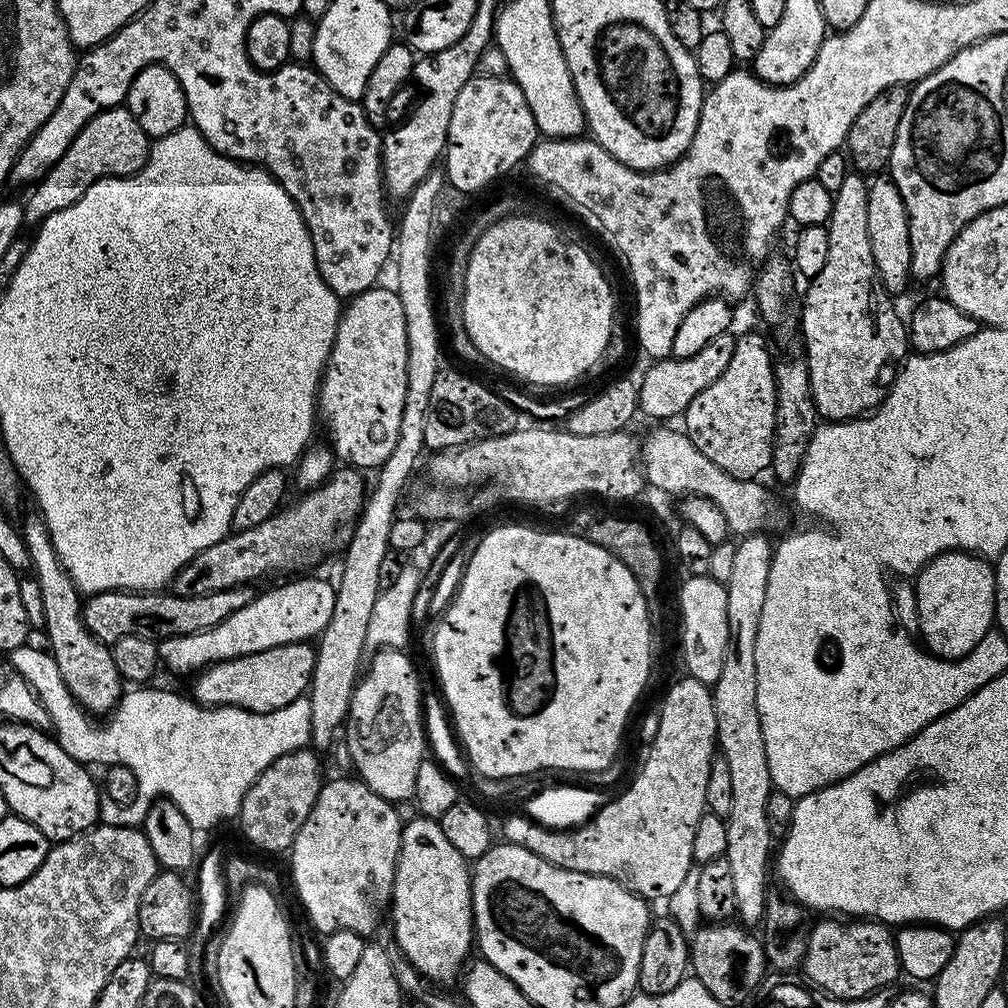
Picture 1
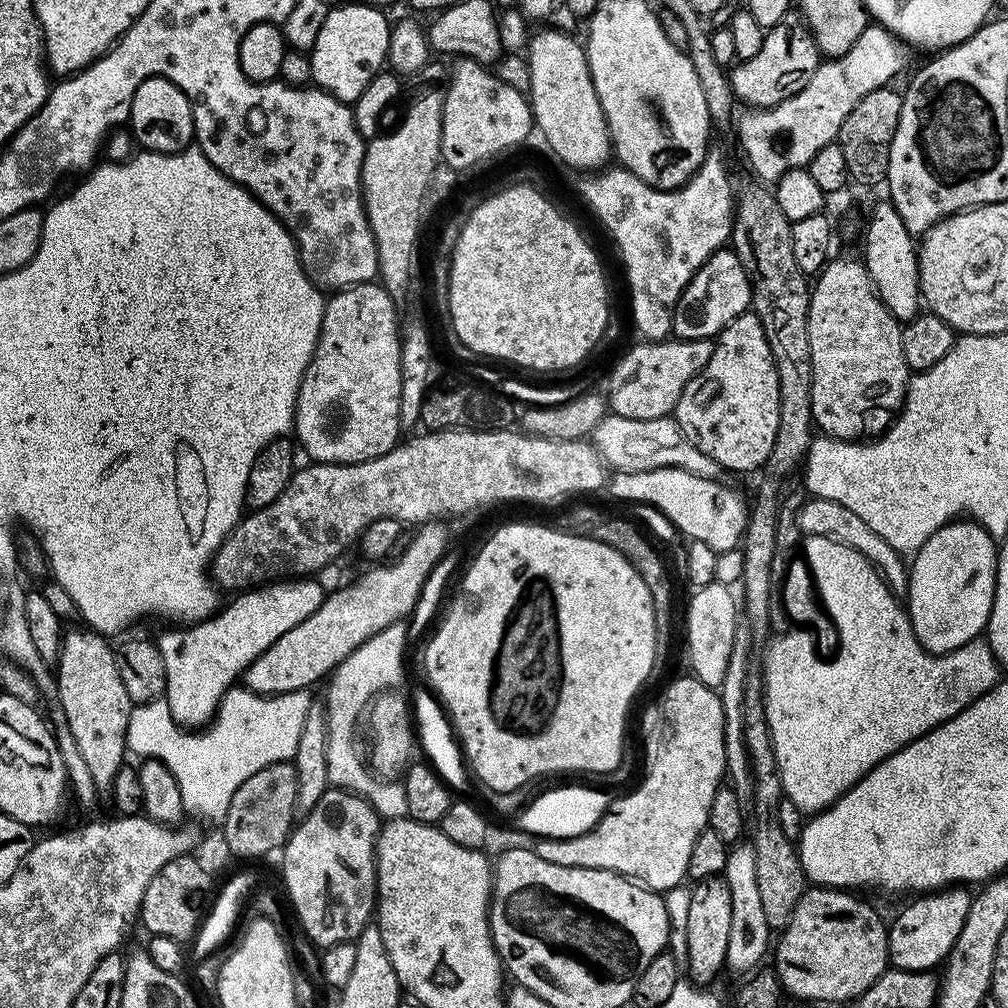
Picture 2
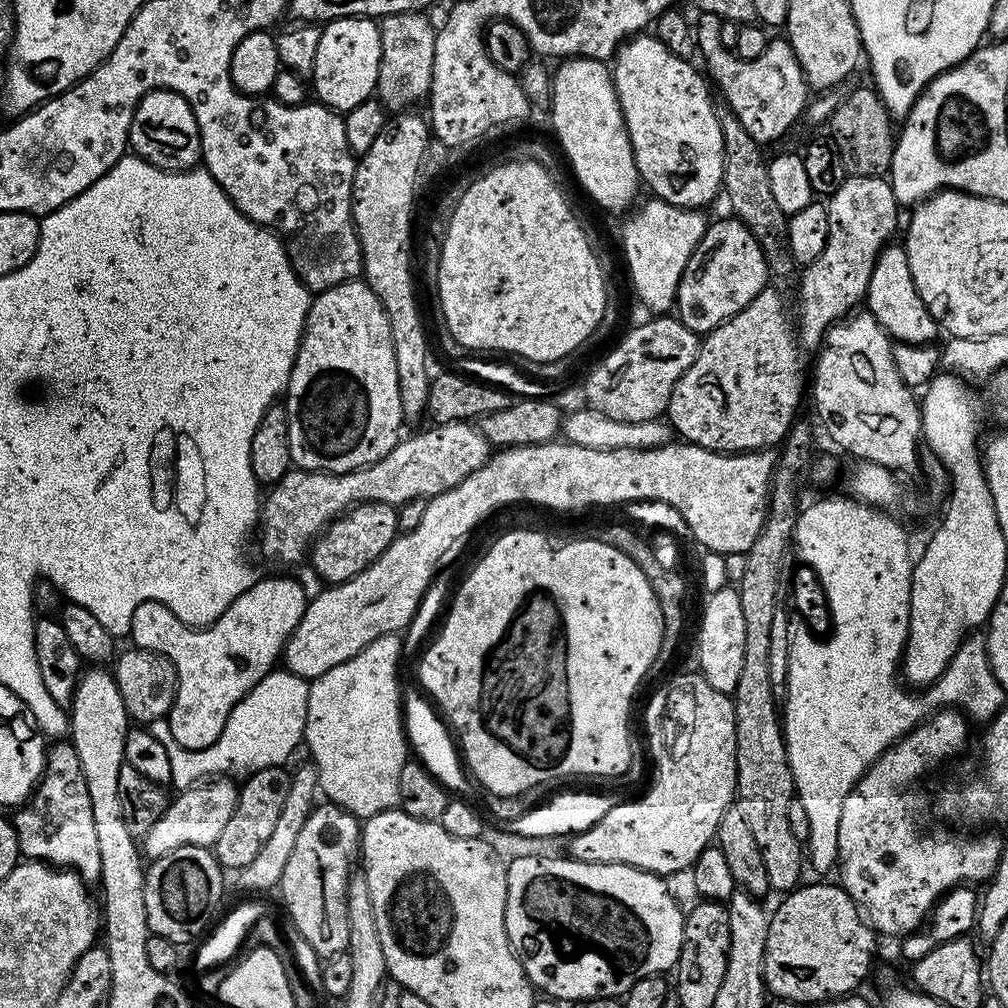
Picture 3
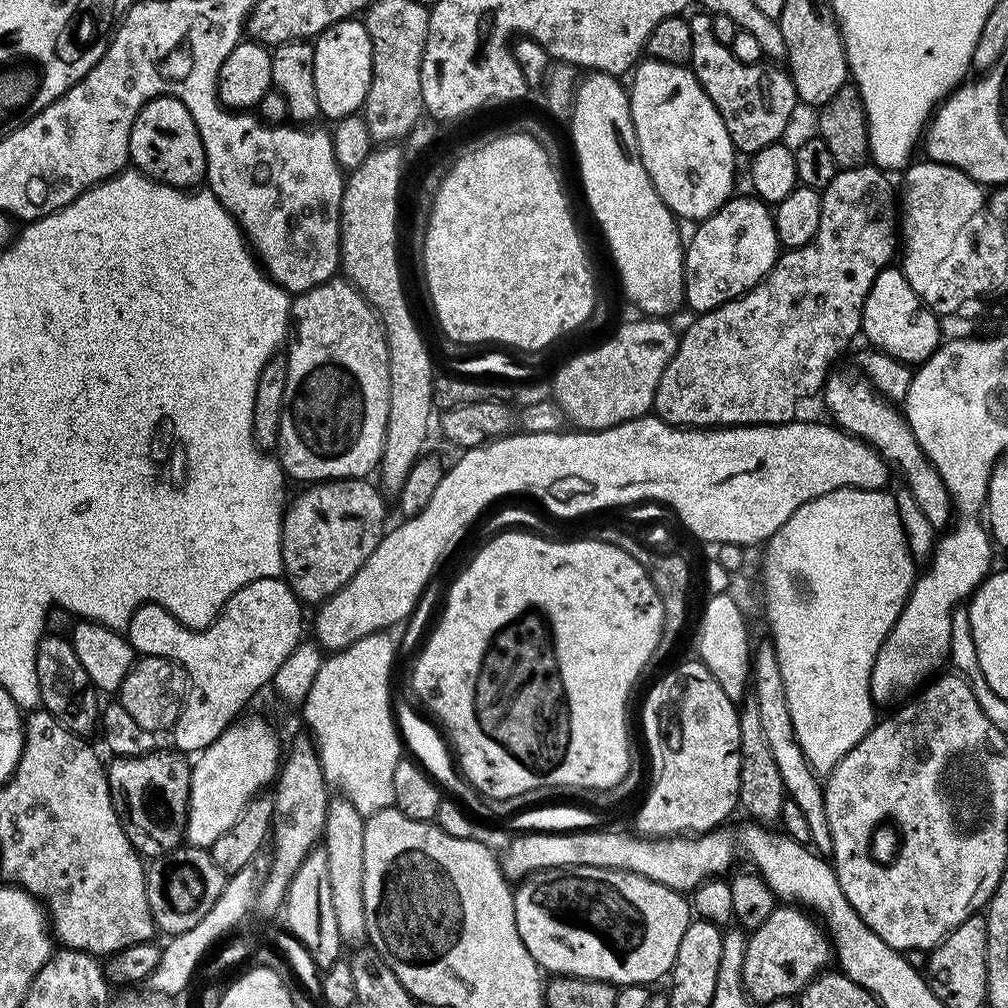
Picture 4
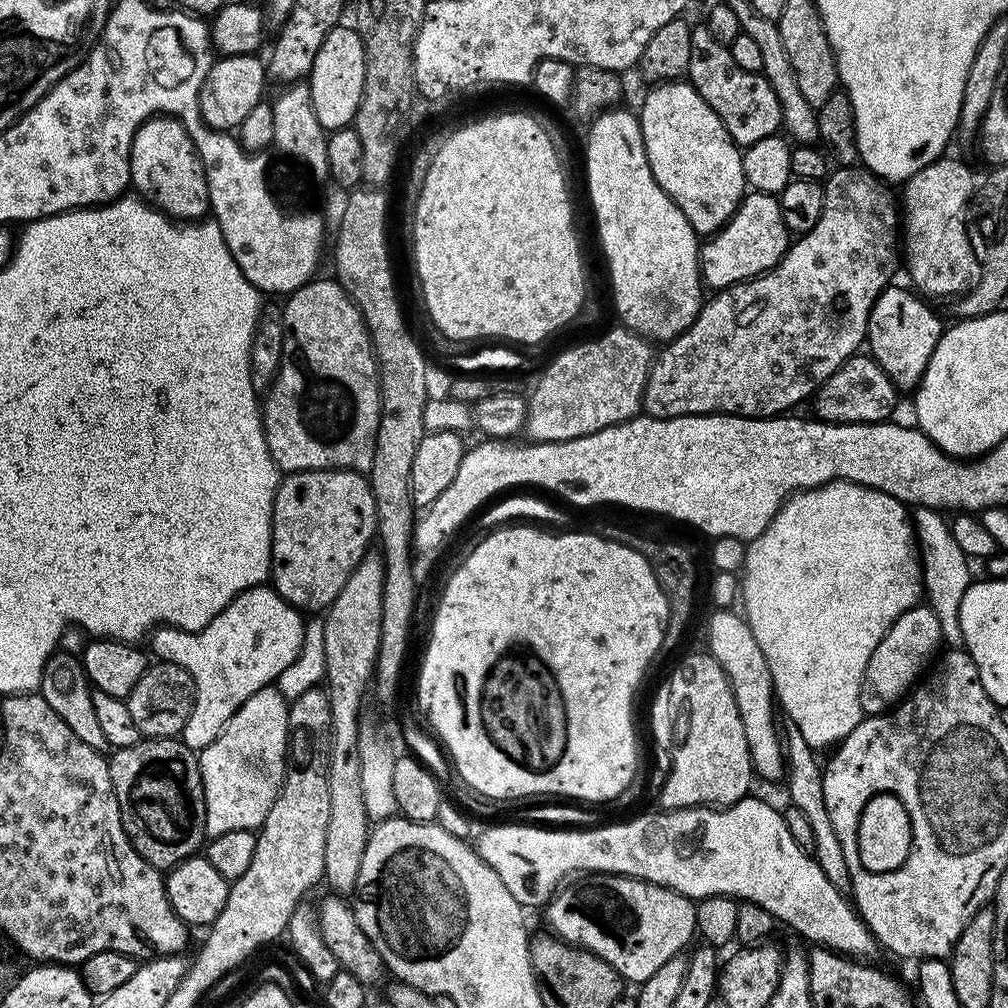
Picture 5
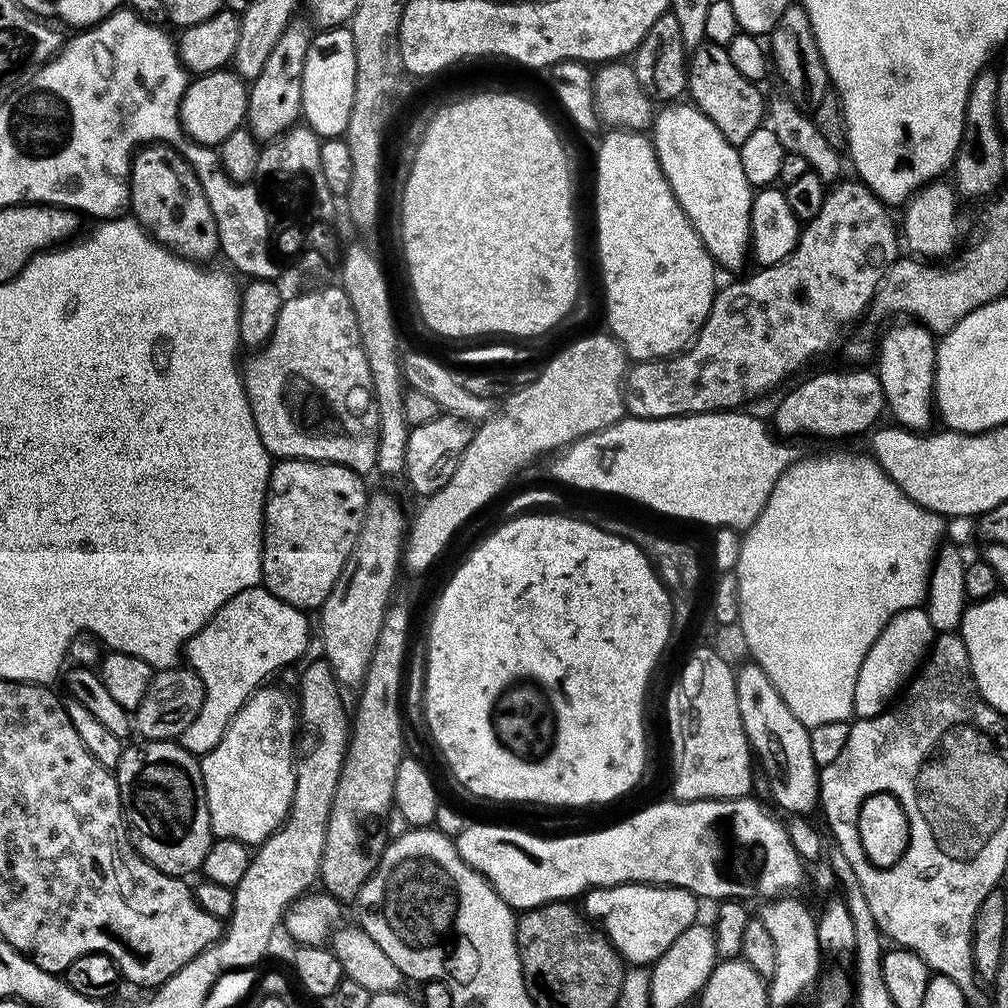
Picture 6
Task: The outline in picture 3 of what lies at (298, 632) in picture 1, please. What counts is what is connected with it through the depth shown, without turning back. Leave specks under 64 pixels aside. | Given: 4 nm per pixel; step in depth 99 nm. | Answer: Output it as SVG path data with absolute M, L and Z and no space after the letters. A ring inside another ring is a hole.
M288 576L257 579L250 590L234 602L207 628L183 624L166 606L153 600L142 602L130 622L130 640L135 647L161 652L176 667L176 701L167 714L170 732L186 751L200 751L217 742L227 716L239 700L277 667L284 643L308 605L304 588Z

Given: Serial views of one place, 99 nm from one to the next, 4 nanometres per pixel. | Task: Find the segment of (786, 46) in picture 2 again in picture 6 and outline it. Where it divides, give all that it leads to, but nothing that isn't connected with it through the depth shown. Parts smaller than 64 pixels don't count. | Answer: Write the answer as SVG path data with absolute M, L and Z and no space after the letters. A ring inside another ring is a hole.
M707 42L691 49L688 58L688 91L687 99L714 126L718 126L718 134L726 138L726 142L739 145L754 134L766 120L766 96L760 93L761 85L755 80L747 80L743 74L730 62L727 48Z

